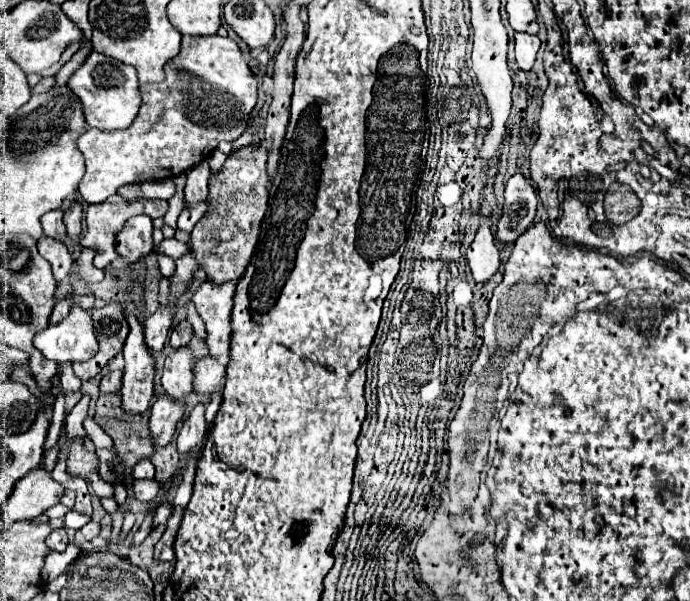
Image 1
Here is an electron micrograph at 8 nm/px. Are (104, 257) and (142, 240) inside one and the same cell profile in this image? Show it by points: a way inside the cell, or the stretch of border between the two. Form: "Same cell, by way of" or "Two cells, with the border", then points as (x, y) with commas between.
Two cells, with the border (119, 256), (115, 254), (114, 241), (123, 224), (130, 217), (139, 214), (150, 216), (153, 220)

